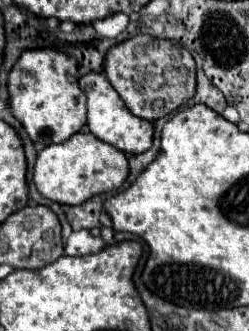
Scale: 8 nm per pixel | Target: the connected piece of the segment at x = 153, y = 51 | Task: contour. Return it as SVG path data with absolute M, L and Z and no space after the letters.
M135 35L117 43L107 51L105 75L125 101L127 109L147 121L165 117L185 105L195 95L197 67L189 51L177 41L155 39L151 35Z

